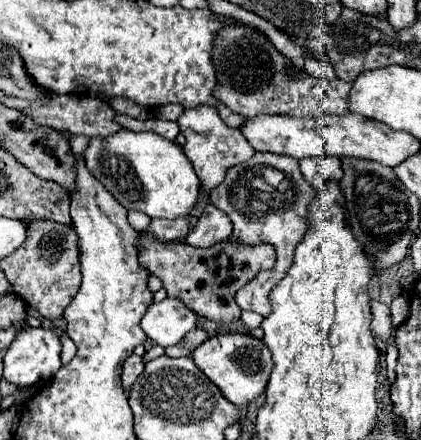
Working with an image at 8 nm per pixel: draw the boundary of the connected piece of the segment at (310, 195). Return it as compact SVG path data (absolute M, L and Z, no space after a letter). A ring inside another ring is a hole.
M255 152L247 162L229 168L225 180L219 186L215 186L209 192L209 196L211 196L211 202L215 206L219 206L231 218L231 222L233 222L231 238L233 240L241 240L241 242L249 242L249 244L257 244L263 240L263 242L269 242L275 246L275 250L277 250L275 268L269 272L257 274L257 278L253 278L253 282L247 282L237 292L237 304L241 306L241 310L251 310L261 316L269 316L271 314L271 306L267 300L269 290L285 276L287 268L293 262L295 244L303 238L303 234L309 226L307 206L315 198L315 190L311 184L307 184L303 180L297 160L293 160L289 156L273 154L273 152ZM275 168L277 168L277 182L271 184L269 174L275 172Z

